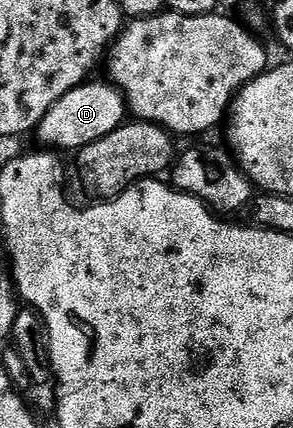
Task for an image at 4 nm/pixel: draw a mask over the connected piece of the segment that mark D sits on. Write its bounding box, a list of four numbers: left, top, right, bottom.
[35,82,127,154]

